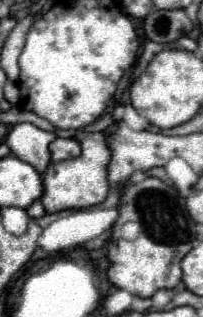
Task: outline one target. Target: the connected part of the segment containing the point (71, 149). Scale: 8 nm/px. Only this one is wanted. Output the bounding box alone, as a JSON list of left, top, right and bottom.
[51,138,81,162]

